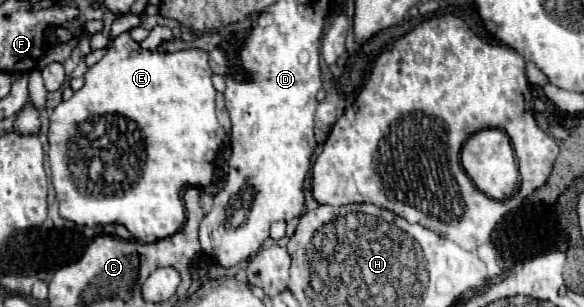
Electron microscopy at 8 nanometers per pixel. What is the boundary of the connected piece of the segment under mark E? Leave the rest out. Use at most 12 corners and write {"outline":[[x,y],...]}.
{"outline":[[128,33],[50,115],[60,217],[176,233],[224,131],[208,53]]}

